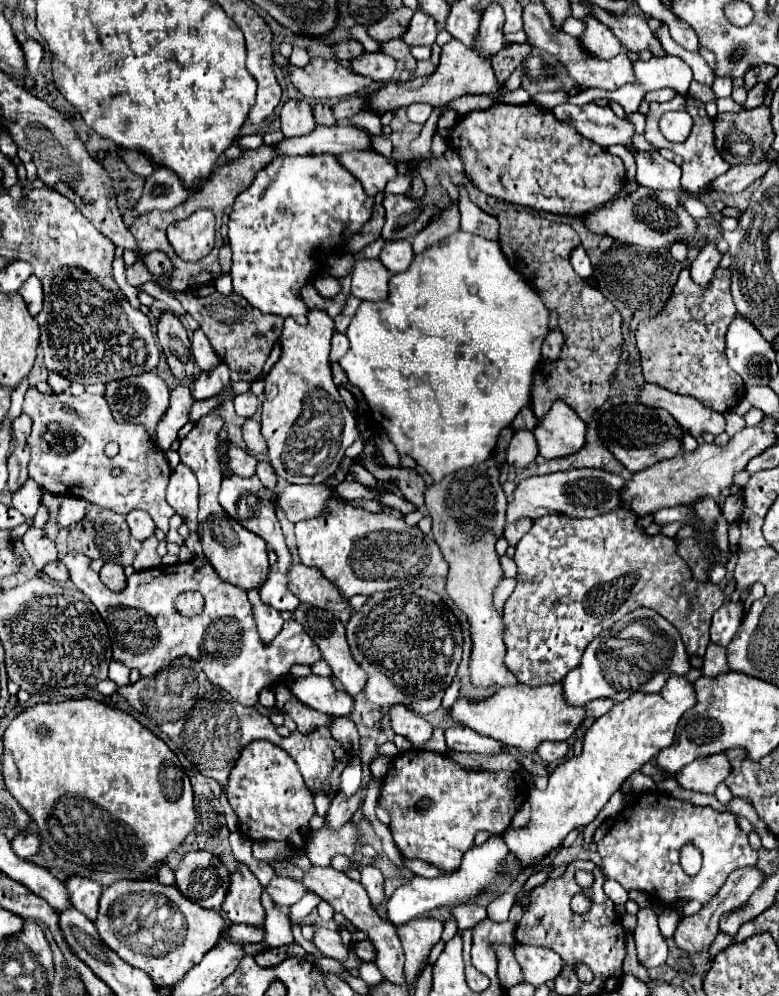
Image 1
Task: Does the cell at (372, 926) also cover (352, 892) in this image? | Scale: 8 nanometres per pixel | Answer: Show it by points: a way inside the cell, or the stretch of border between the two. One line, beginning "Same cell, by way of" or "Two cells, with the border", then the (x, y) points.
Same cell, by way of (364, 908)

